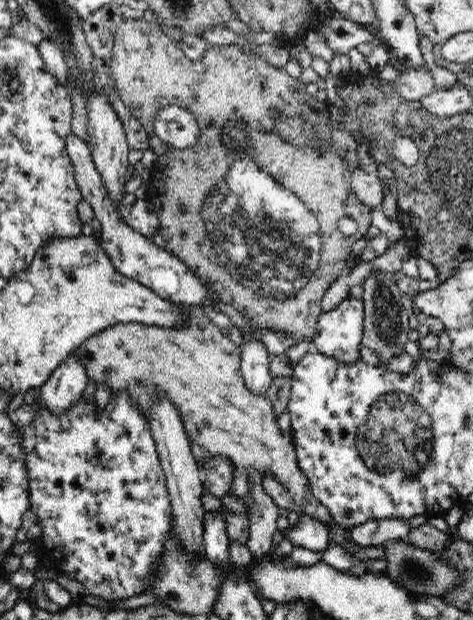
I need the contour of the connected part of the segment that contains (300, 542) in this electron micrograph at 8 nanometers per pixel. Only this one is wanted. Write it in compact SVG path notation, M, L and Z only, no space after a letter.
M302 514L295 525L282 531L285 539L296 547L310 551L324 551L330 543L330 532L325 524L309 515Z

